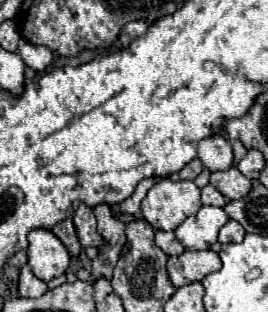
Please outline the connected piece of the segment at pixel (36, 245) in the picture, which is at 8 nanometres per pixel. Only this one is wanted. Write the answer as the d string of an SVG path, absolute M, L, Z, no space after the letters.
M33 229L29 233L29 265L41 281L51 281L63 275L71 263L65 245L49 229Z

